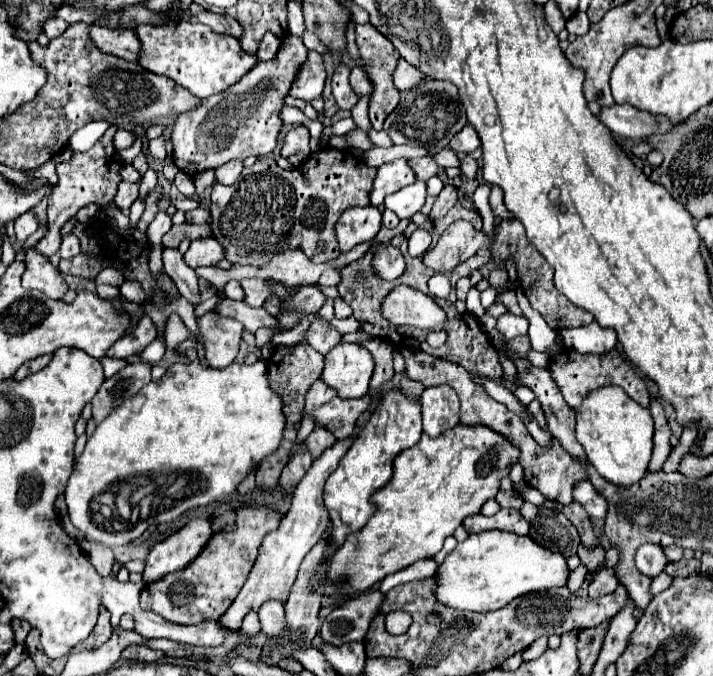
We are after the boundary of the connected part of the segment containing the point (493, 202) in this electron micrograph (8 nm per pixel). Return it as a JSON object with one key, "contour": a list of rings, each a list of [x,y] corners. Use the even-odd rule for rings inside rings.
{"contour":[[[492,186],[492,192],[490,192],[490,206],[492,206],[492,212],[494,216],[500,216],[502,220],[514,220],[508,212],[508,208],[504,208],[504,202],[502,202],[502,192],[500,188]]]}

